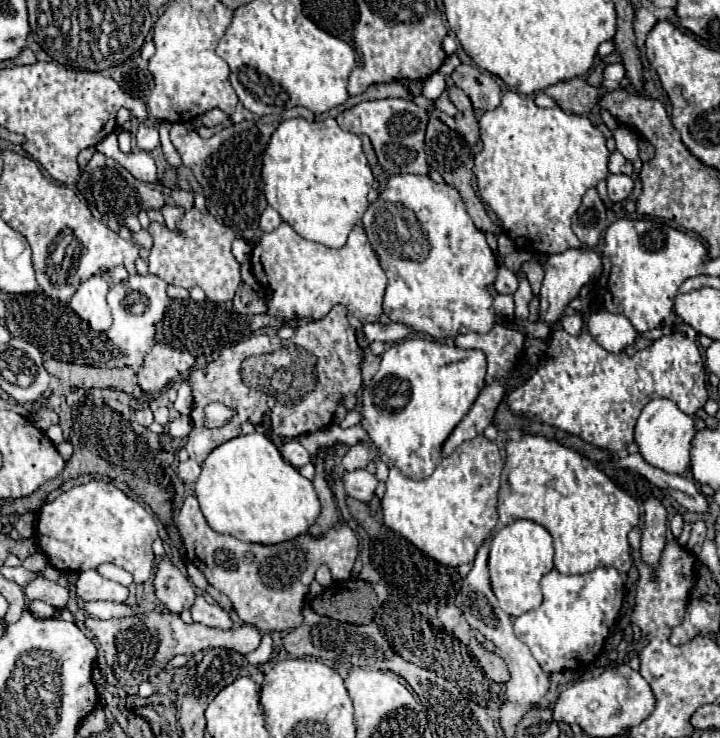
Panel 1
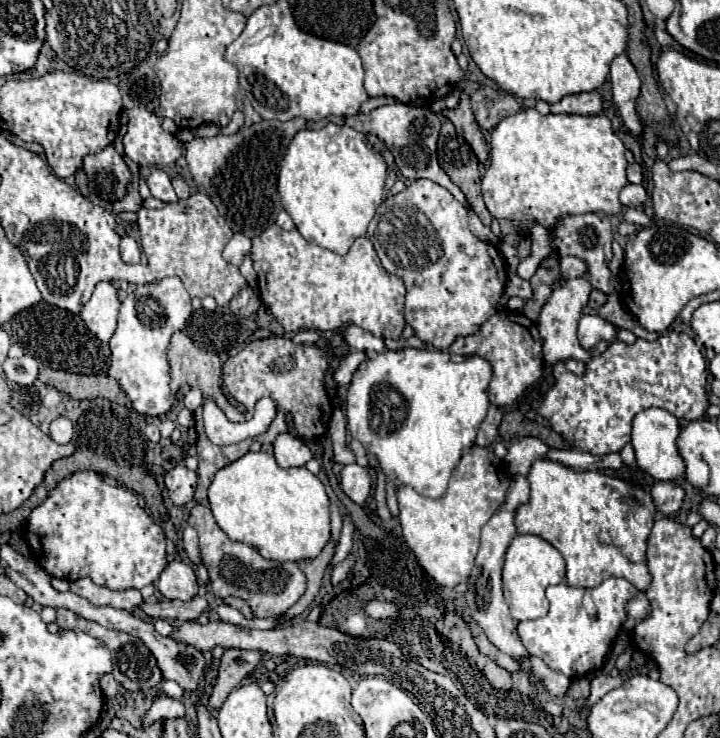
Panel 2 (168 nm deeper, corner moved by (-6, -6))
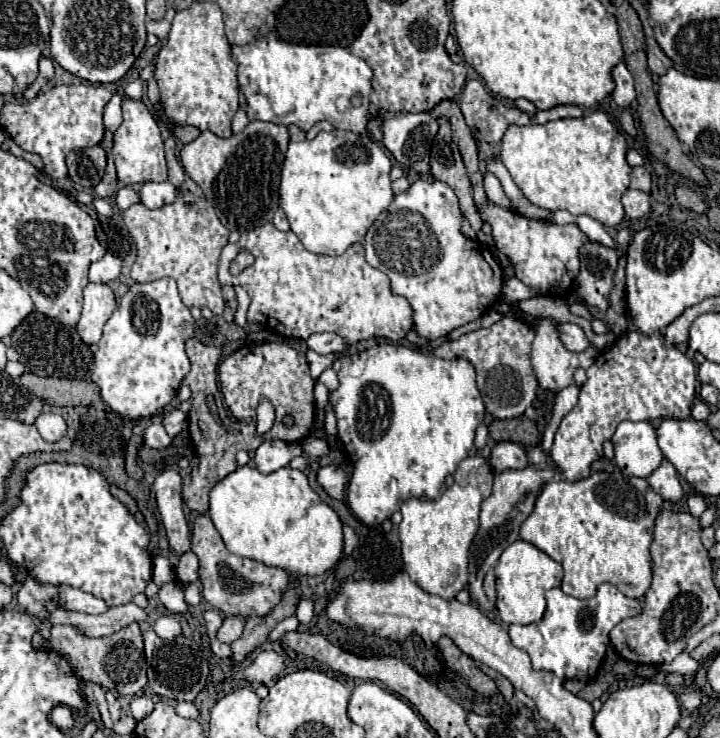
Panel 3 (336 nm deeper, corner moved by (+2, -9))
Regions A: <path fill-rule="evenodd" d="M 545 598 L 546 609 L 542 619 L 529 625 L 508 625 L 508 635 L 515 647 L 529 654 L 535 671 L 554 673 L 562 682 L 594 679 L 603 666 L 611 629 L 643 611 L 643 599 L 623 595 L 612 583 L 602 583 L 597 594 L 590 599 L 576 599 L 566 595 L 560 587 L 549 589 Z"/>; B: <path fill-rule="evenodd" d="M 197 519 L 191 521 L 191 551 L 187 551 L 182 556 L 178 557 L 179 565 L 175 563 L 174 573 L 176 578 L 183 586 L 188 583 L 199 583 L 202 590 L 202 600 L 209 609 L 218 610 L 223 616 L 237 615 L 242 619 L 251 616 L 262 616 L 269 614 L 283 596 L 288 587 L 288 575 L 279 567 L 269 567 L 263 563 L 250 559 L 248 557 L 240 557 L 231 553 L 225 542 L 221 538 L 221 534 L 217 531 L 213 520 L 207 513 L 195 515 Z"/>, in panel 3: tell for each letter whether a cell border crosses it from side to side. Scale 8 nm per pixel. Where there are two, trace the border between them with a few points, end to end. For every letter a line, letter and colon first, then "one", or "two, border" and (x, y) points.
A: one
B: two, border (192, 550), (198, 562), (198, 582)

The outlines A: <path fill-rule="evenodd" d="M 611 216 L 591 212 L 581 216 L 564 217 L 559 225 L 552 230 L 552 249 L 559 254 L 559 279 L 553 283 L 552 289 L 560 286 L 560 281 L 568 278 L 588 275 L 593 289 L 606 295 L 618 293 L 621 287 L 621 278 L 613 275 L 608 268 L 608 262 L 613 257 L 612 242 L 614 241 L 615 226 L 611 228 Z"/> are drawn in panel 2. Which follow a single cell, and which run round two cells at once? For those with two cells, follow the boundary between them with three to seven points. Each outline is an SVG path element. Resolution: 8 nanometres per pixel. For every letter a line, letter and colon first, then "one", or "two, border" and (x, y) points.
A: two, border (561, 258), (568, 254), (576, 255), (586, 264), (588, 274)

